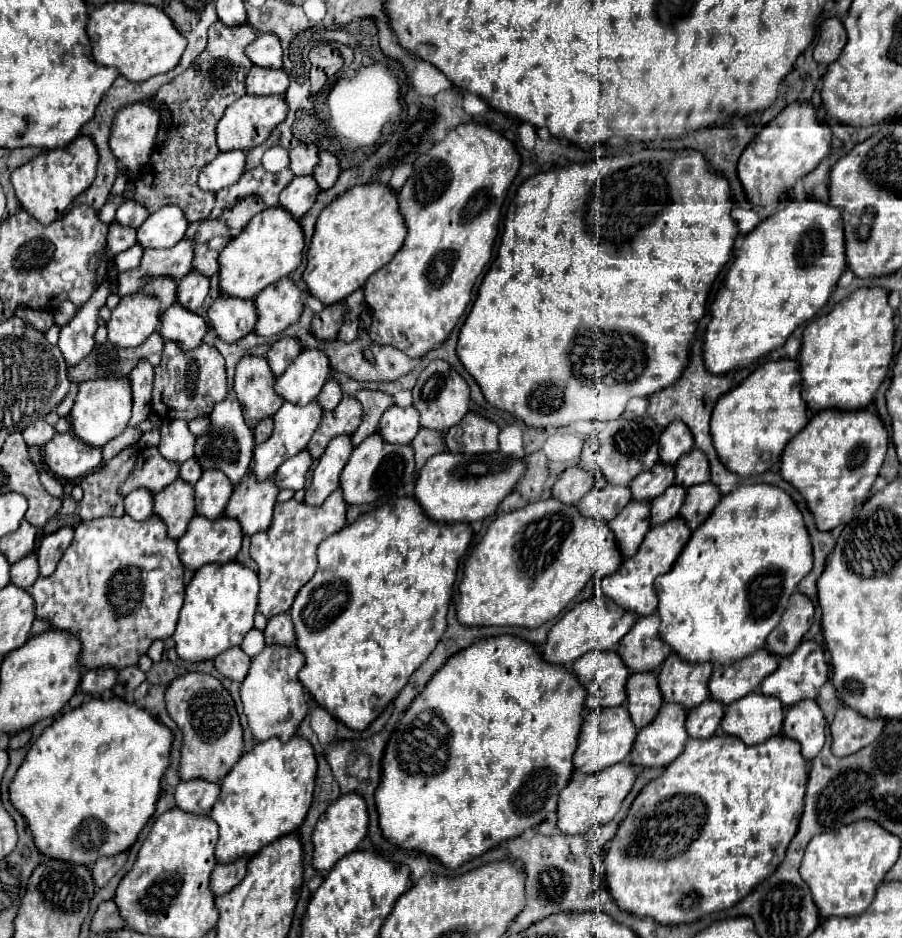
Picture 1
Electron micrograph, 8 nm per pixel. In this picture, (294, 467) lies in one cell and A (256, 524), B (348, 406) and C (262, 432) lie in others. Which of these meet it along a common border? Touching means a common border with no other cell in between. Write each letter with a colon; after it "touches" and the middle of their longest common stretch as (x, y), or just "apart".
A: touches (274, 484)
B: touches (309, 454)
C: apart

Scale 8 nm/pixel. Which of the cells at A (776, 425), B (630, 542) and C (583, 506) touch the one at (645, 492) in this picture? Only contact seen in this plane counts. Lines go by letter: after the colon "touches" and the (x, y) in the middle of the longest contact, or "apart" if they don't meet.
A: apart
B: touches (639, 501)
C: touches (630, 492)

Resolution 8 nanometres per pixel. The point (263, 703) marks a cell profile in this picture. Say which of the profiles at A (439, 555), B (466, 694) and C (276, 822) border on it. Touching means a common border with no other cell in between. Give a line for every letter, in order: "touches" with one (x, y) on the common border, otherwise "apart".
A: touches (301, 667)
B: apart
C: touches (277, 738)

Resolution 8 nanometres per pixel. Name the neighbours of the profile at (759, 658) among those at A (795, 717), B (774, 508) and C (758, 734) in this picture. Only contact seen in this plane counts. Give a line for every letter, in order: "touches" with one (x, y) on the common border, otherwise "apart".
A: apart
B: touches (740, 660)
C: touches (740, 698)

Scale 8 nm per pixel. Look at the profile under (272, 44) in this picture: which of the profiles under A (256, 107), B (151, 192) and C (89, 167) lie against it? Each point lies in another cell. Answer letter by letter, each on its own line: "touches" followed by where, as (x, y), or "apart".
A: apart
B: touches (245, 49)
C: apart

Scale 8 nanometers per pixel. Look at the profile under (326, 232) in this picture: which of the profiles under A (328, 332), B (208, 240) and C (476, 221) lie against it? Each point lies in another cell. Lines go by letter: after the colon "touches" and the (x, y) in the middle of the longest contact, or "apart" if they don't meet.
A: touches (335, 303)
B: apart
C: touches (401, 243)

